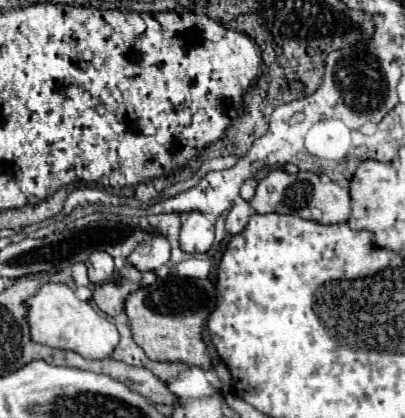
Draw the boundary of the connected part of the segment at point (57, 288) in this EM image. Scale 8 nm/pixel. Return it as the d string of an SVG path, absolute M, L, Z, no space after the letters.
M63 282L41 284L39 292L27 298L27 302L29 302L29 310L25 314L25 320L29 322L33 342L41 342L45 346L53 346L61 350L73 350L83 358L91 358L91 360L109 358L115 346L119 344L119 332L115 324L109 322L105 316L97 314L89 302L79 300L75 292Z

